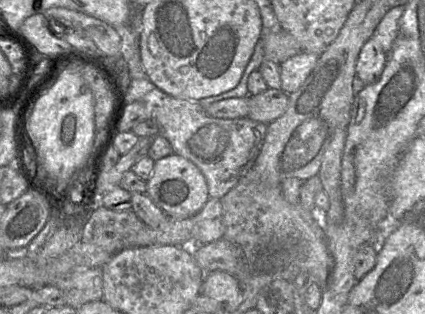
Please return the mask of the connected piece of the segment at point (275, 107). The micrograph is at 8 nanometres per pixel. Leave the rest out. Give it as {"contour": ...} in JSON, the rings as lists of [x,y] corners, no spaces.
{"contour":[[[267,88],[258,95],[248,95],[248,118],[269,124],[279,118],[286,111],[289,104],[289,94],[281,89]]]}

